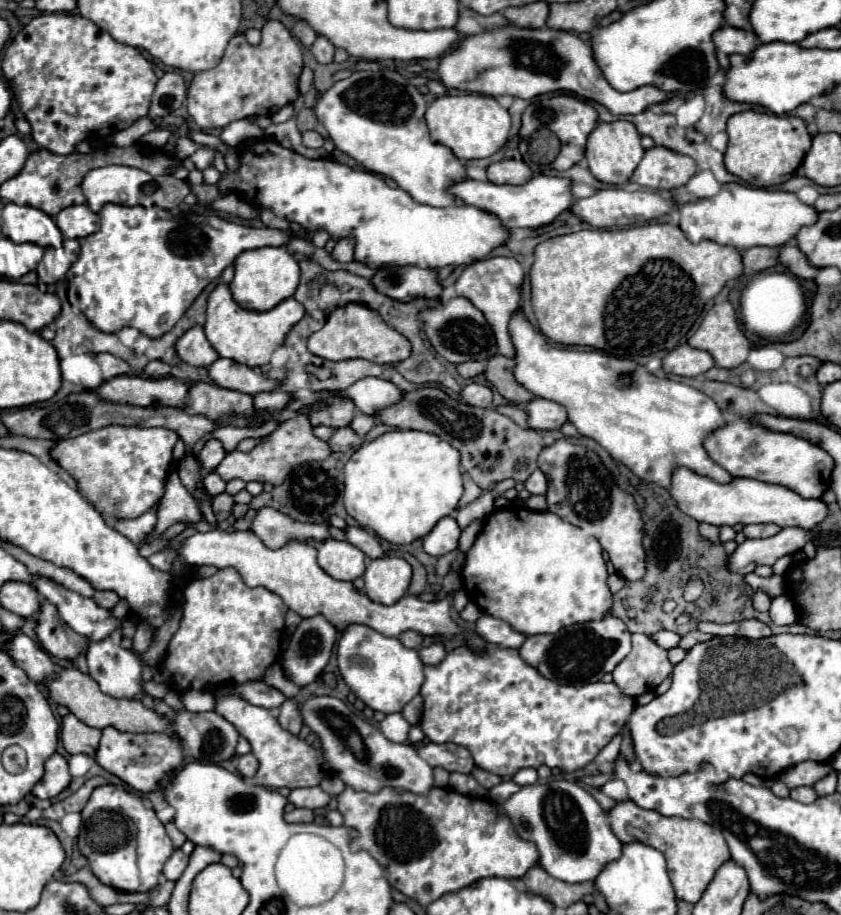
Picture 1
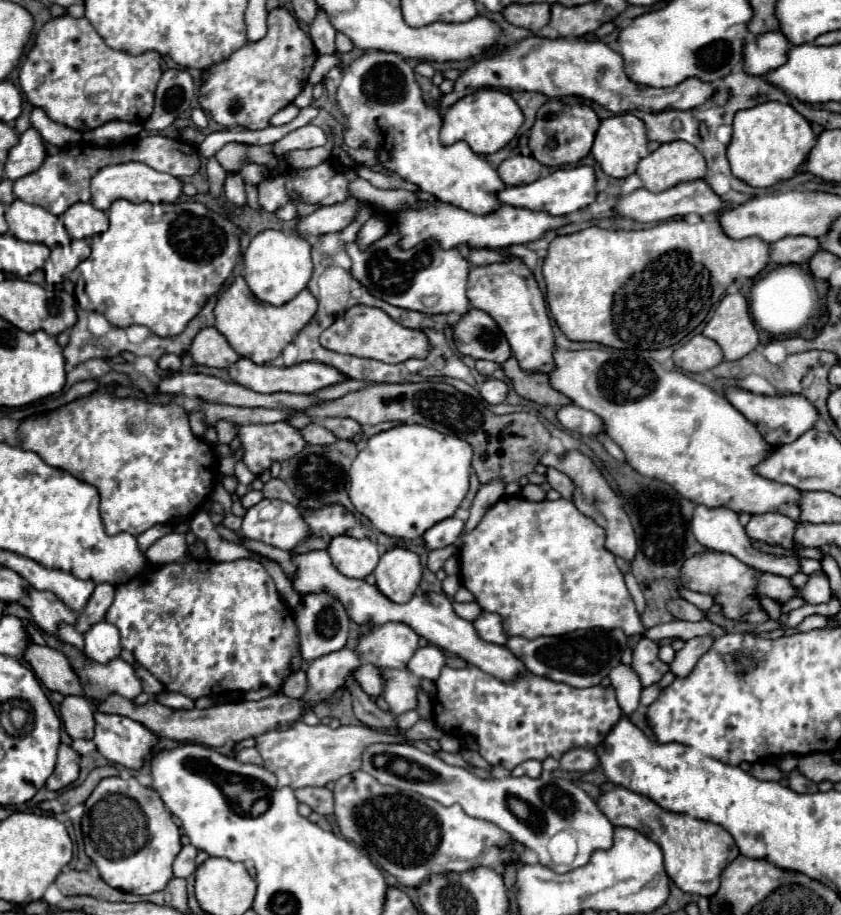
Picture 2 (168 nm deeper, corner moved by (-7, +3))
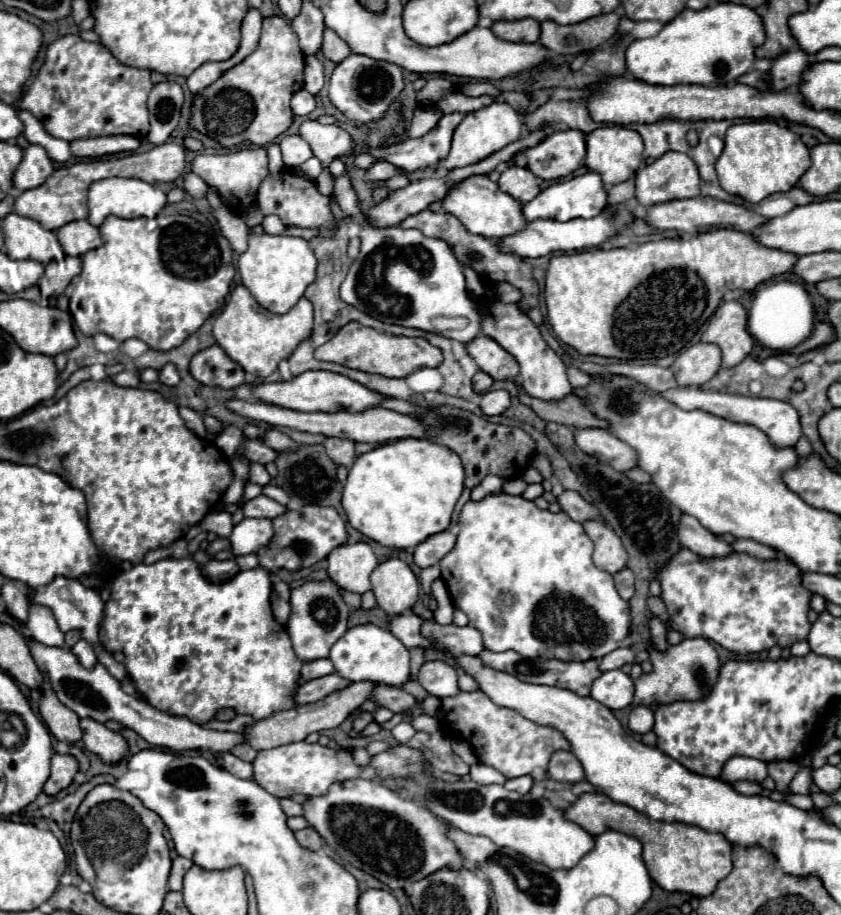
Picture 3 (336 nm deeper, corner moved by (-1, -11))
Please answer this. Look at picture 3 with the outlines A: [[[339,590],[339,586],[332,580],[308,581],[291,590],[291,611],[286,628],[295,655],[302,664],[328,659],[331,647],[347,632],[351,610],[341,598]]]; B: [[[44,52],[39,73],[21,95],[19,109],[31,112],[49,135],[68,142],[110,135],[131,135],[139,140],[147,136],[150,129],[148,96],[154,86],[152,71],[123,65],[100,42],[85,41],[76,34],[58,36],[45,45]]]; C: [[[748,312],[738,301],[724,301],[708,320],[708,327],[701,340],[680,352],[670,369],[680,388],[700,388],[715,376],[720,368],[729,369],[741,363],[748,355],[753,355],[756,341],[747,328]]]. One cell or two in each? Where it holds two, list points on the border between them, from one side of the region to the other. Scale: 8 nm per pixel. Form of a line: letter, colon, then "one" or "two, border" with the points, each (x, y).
A: one
B: one
C: two, border (700, 342), (714, 344), (720, 350), (721, 367)

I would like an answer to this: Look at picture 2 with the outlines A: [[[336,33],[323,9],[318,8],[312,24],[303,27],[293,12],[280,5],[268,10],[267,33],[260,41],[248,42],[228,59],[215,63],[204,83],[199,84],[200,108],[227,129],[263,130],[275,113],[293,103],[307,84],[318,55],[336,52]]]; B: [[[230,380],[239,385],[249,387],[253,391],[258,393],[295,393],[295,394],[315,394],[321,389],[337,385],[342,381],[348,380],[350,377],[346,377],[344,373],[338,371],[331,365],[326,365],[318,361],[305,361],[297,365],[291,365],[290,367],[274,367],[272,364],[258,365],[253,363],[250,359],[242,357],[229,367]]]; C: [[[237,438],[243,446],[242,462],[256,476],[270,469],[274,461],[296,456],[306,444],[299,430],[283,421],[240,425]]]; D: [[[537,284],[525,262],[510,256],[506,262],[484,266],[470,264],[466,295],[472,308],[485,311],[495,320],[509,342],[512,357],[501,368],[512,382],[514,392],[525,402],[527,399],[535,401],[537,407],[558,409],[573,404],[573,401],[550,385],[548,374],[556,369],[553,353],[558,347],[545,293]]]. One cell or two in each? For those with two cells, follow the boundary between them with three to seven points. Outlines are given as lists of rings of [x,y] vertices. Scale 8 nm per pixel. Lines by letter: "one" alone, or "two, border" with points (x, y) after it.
A: two, border (306, 28), (312, 45), (318, 54)
B: one
C: one
D: two, border (512, 355), (527, 372), (544, 372), (547, 374)

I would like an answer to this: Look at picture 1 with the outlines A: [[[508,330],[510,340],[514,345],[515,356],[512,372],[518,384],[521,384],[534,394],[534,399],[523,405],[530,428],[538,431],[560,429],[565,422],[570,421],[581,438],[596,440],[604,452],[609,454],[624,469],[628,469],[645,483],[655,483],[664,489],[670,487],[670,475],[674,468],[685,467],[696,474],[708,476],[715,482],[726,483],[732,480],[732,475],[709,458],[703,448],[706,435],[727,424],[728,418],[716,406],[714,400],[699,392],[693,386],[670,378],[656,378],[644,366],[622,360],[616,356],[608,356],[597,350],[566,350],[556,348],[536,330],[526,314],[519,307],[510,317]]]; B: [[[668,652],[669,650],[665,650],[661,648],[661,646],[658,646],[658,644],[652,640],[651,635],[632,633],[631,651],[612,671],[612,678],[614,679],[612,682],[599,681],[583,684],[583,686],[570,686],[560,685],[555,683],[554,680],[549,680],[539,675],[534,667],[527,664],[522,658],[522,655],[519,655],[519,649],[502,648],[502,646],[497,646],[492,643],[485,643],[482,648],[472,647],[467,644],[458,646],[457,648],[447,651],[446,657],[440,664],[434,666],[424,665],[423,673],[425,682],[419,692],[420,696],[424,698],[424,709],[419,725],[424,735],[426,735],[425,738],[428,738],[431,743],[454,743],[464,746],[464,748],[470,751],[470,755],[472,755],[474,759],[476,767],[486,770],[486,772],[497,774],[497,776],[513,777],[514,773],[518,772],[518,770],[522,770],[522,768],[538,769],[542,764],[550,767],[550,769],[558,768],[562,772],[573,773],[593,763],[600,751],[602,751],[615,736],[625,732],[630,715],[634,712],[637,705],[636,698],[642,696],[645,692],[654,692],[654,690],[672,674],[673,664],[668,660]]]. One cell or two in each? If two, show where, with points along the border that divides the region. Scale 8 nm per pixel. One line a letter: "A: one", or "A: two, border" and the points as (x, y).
A: two, border (535, 397), (544, 397), (559, 403), (565, 409), (568, 420)
B: two, border (613, 680), (623, 693), (635, 698)

